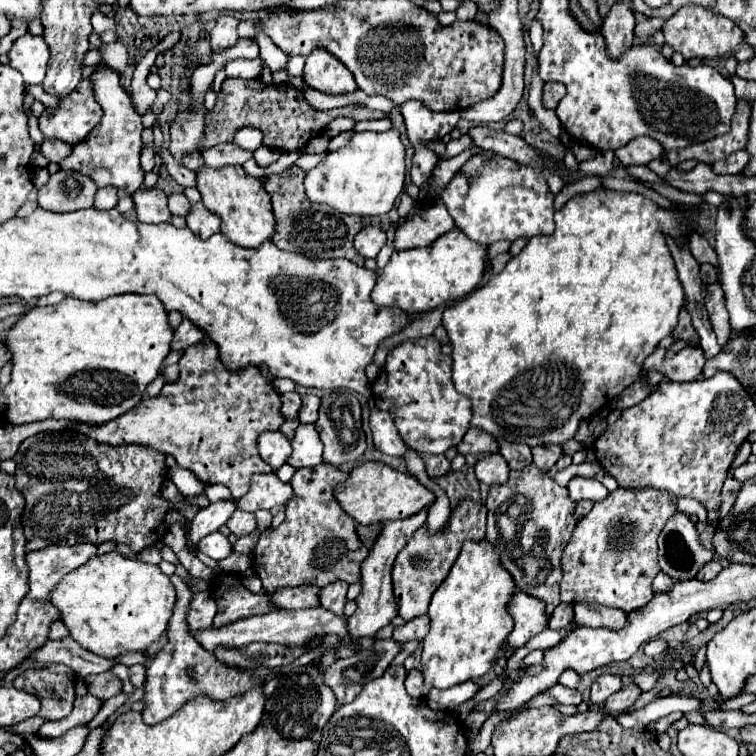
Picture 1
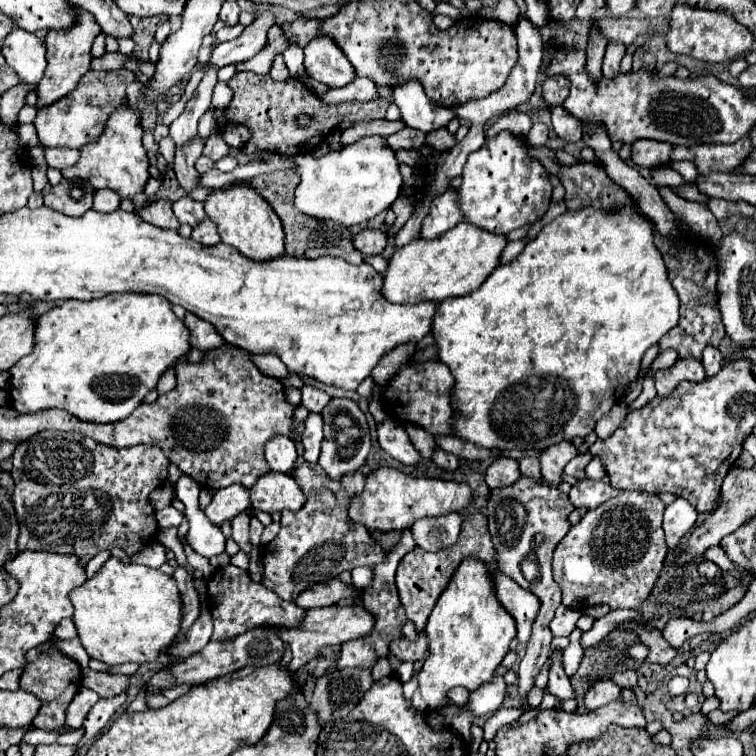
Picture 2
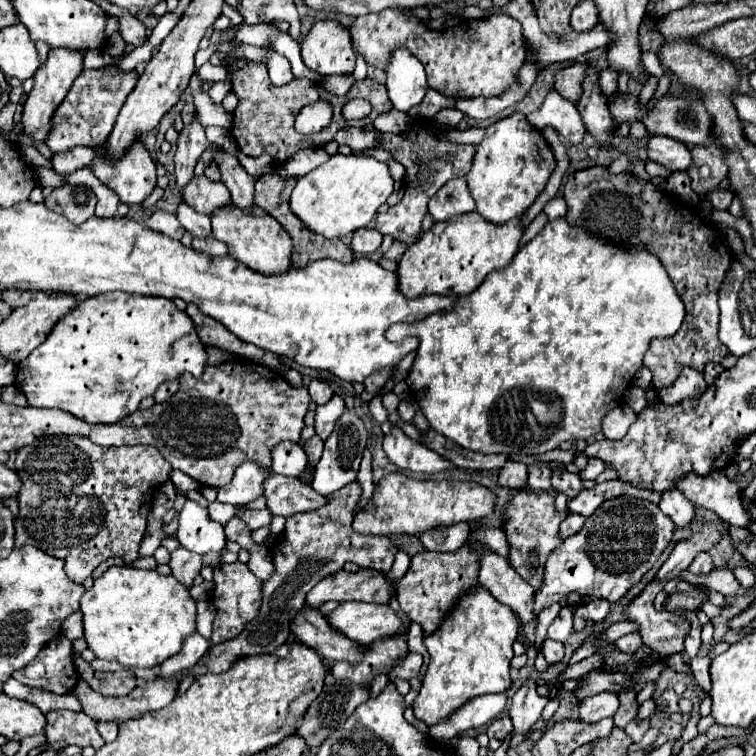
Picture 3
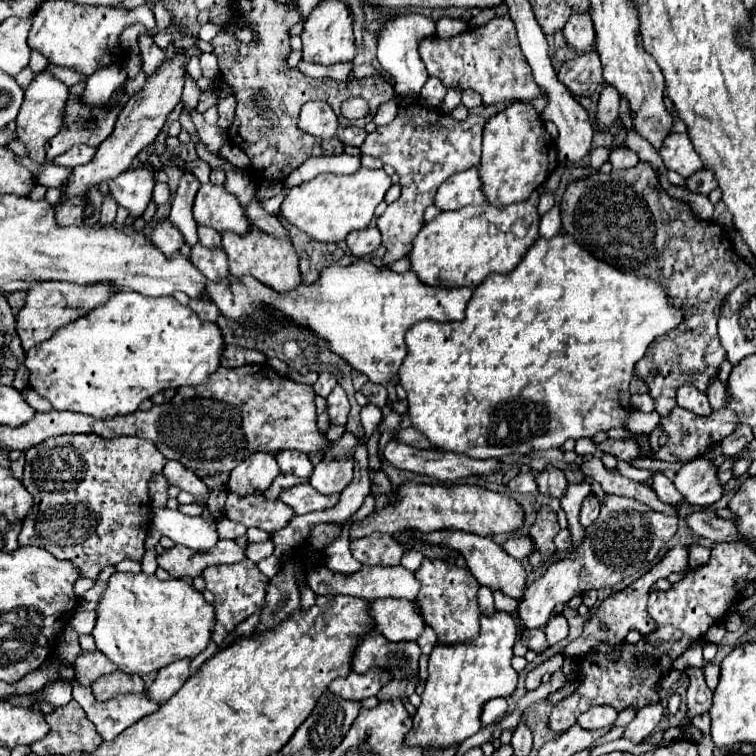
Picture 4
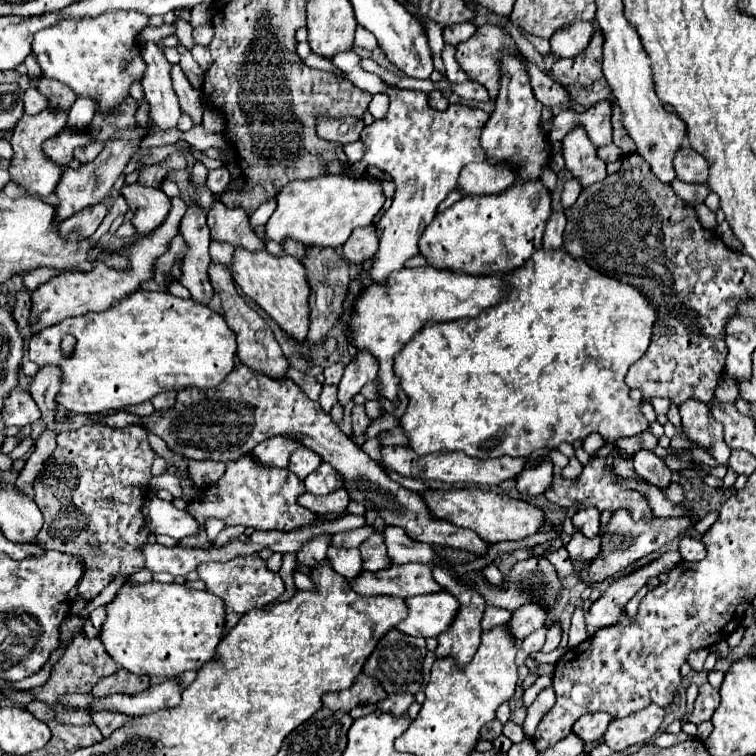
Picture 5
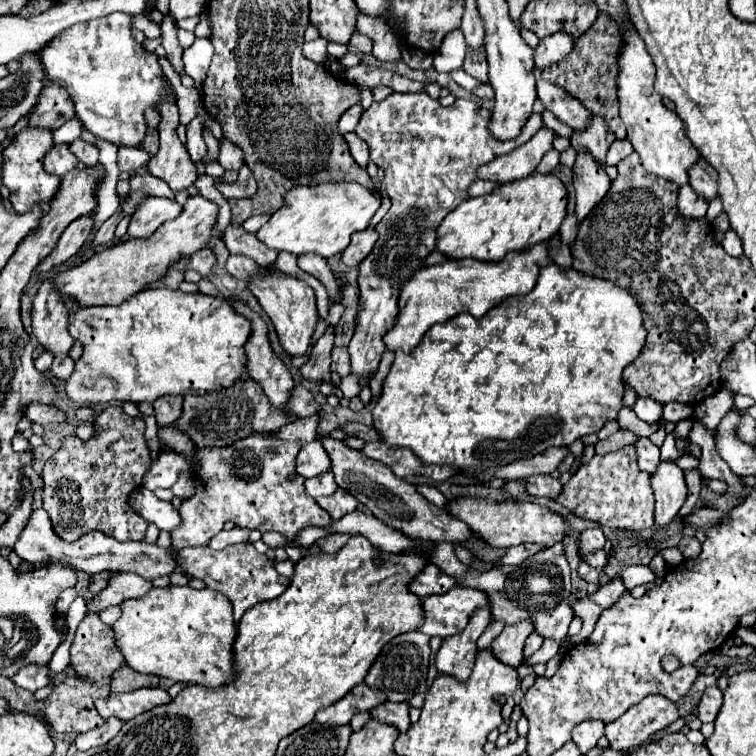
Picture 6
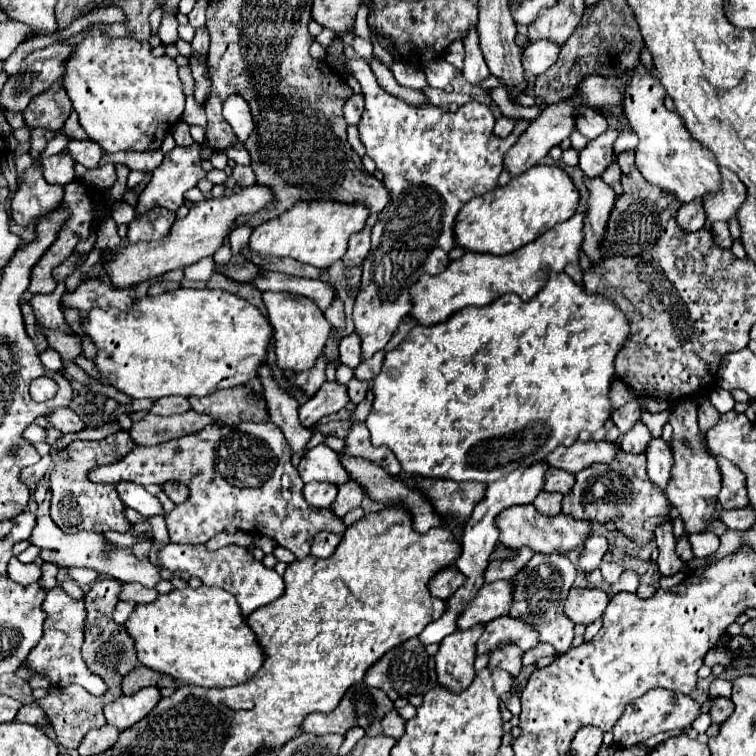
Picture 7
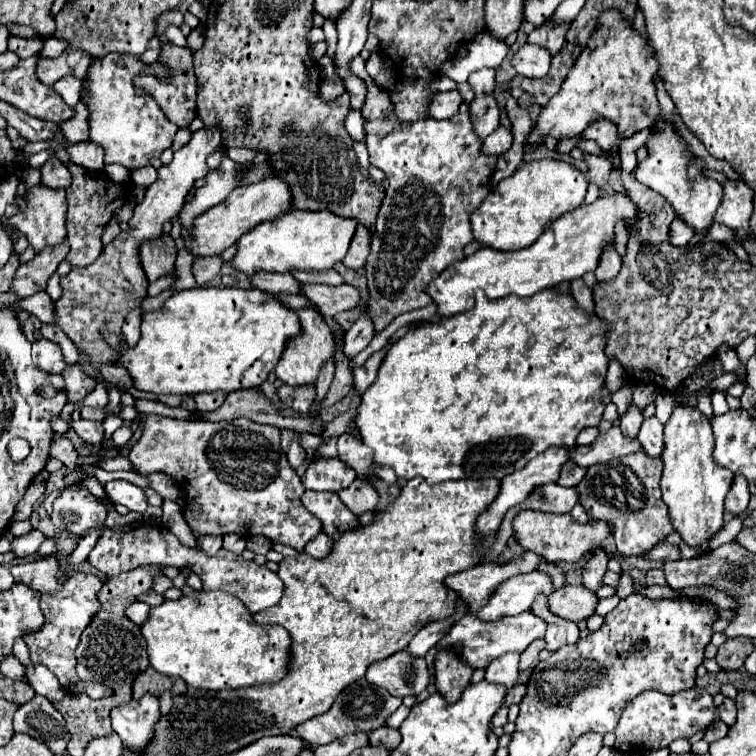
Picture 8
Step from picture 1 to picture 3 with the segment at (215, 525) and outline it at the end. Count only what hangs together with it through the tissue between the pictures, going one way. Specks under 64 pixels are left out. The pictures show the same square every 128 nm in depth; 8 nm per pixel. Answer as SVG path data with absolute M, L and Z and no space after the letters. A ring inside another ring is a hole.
M244 462L236 472L234 472L234 478L228 486L222 486L218 488L218 500L220 502L228 502L228 504L248 504L252 500L256 500L258 496L264 494L264 480L270 476L270 470L268 468L262 468L262 466L256 466L256 462Z

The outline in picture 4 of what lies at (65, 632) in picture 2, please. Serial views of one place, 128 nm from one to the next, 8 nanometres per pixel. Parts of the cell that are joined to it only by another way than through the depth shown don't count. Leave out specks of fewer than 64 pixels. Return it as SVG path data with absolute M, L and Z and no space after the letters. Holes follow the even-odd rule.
M76 612L74 618L70 620L70 626L78 634L90 634L96 624L96 612Z

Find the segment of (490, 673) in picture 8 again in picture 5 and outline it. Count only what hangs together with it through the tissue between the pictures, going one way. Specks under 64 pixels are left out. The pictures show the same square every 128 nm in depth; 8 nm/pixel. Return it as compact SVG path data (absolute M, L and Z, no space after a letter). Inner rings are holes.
M522 606L516 610L516 614L512 614L506 628L510 630L516 644L520 644L528 634L546 626L546 620L548 618L544 618L544 610L540 610L540 606Z

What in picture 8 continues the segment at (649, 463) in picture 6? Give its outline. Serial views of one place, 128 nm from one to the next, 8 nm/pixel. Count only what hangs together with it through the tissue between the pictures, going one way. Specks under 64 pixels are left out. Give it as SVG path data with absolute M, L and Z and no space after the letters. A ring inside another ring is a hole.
M630 404L628 410L620 416L620 428L624 434L628 434L630 438L634 438L638 434L638 428L642 424L642 412L636 408L636 404Z

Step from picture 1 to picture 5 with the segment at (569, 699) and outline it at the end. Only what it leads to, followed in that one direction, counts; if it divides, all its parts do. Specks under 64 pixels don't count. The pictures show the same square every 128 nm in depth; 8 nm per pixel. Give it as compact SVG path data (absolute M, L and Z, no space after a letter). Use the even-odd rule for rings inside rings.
M540 628L540 630L532 632L532 636L528 636L528 638L522 642L522 650L524 650L526 654L538 652L540 646L544 644L544 640L546 640L546 630L548 630L548 628Z

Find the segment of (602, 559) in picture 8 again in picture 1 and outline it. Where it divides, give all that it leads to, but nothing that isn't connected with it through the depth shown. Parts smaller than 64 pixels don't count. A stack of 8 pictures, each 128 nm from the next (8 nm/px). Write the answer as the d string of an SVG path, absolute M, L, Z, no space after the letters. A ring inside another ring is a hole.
M572 478L568 484L568 492L570 492L570 498L574 502L580 502L580 500L600 502L610 494L604 488L604 484L598 482L596 478Z

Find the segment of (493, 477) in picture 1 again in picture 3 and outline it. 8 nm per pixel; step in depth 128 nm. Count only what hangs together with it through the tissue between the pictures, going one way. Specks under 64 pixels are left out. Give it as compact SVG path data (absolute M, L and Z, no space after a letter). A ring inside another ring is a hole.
M508 462L502 466L498 484L502 488L514 488L514 490L524 490L528 486L528 468L524 462Z

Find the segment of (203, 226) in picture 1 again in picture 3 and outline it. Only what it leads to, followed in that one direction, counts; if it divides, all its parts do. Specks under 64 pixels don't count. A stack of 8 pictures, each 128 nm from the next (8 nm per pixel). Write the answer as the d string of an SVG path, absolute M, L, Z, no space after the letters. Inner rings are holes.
M194 238L192 248L198 252L206 252L210 258L222 258L228 254L228 248L224 242L218 242L216 238Z

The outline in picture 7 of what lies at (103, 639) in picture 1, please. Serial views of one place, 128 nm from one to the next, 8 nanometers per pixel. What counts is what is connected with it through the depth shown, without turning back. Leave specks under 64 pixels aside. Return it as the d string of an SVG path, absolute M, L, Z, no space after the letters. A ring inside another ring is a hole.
M200 586L198 590L194 588L172 590L170 594L162 594L152 604L138 604L136 610L132 612L132 618L128 618L124 626L136 640L140 664L156 672L168 674L182 684L194 684L202 688L238 686L244 684L248 678L252 678L266 660L266 652L258 642L256 634L246 626L246 620L240 612L236 598L220 588Z

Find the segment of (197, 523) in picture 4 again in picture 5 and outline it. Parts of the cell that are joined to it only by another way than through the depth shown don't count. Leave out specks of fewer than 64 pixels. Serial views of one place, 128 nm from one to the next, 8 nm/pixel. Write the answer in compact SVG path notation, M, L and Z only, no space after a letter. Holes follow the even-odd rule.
M154 492L144 498L144 514L148 518L148 530L152 534L166 534L174 540L180 540L198 530L196 520L188 512L176 510L172 502L160 500Z

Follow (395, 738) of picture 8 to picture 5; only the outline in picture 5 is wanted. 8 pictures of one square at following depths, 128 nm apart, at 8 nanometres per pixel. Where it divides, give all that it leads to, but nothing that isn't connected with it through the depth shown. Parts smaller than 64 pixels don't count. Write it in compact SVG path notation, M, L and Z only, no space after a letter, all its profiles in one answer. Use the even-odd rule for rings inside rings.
M390 694L388 698L384 698L384 702L378 702L378 710L392 714L392 716L404 716L408 714L410 704L414 702L412 694Z

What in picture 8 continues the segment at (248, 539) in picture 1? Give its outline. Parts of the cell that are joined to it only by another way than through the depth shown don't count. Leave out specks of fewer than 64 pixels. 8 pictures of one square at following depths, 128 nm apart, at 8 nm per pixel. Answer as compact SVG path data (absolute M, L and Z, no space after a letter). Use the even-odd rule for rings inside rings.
M138 414L142 436L130 450L130 460L136 472L164 472L168 474L186 494L184 518L192 528L194 536L200 534L238 534L242 538L252 538L262 534L270 542L280 542L304 550L306 542L312 540L320 532L320 522L300 506L300 496L304 494L304 484L296 470L288 466L284 452L280 450L280 430L276 426L258 424L248 418L236 420L176 420L158 414ZM58 438L56 442L52 442L52 458L62 460L70 470L78 470L78 452L70 438Z

